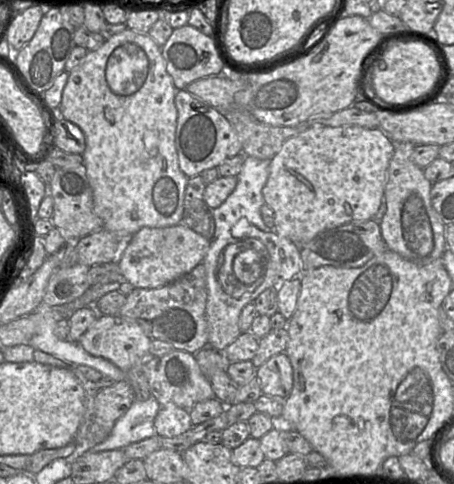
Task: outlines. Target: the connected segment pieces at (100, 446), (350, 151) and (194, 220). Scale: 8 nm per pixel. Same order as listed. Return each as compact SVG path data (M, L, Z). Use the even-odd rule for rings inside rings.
M153 396L146 401L135 400L128 411L116 421L112 432L104 441L84 448L89 448L92 451L123 450L130 444L155 436L154 419L160 407L161 405Z
M312 125L289 138L270 159L269 176L262 189L265 204L274 212L273 230L279 236L301 246L323 231L351 221L372 219L383 201L387 171L393 153L394 142L378 127Z
M200 175L188 179L182 222L208 240L214 239L215 222L213 210L204 201L206 184Z

